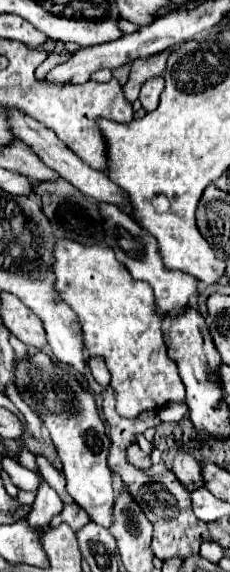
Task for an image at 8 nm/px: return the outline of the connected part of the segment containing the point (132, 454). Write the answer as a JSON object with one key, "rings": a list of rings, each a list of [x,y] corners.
{"rings":[[[132,443],[132,445],[128,445],[128,449],[126,449],[126,459],[128,459],[128,463],[132,463],[134,467],[138,467],[138,469],[148,469],[150,465],[152,465],[152,461],[150,461],[150,457],[146,455],[146,453],[142,453],[142,449],[138,447],[138,443]]]}

